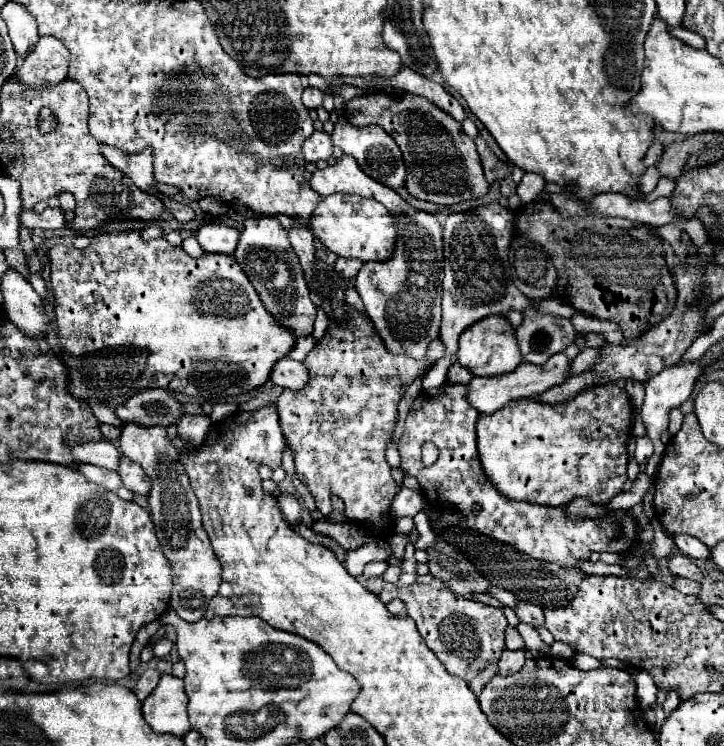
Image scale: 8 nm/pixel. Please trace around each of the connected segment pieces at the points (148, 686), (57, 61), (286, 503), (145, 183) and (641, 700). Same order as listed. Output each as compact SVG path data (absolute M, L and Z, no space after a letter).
M156 668L146 670L146 672L140 676L140 680L138 680L138 684L136 684L136 690L134 690L134 694L138 696L138 700L146 700L146 698L150 696L150 692L158 686L158 680L160 680L160 672L158 672Z
M42 36L30 56L16 70L16 78L28 88L58 84L66 78L68 56L70 52L66 52L66 46L60 40Z
M284 494L278 502L280 502L280 510L282 510L284 518L286 518L290 524L300 522L300 504L298 504L298 500L296 500L294 496Z
M100 144L100 152L102 156L106 156L106 160L118 168L122 174L130 176L130 180L134 180L134 184L142 190L150 190L154 184L154 174L152 174L152 156L150 152L140 152L140 154L124 154L122 150L114 148L114 146L106 146Z
M644 670L636 672L634 674L634 682L636 682L636 696L638 696L638 706L642 710L646 708L652 708L654 702L656 702L656 694L658 694L658 688L652 680L652 676Z

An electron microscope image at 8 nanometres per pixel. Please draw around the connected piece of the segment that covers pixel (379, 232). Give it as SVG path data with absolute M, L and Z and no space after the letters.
M332 194L318 204L308 224L322 240L322 244L336 256L358 258L362 262L382 262L394 254L394 238L398 238L394 220L390 212L374 198L362 198L356 194Z

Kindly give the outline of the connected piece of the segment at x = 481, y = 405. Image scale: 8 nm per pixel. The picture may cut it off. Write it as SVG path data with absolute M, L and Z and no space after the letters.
M558 352L546 364L542 364L542 366L534 366L534 364L522 362L514 372L504 374L504 376L490 376L490 378L488 376L486 378L478 378L476 376L466 386L468 388L468 402L480 414L494 414L498 408L502 408L504 404L508 404L512 400L534 396L534 394L544 392L546 388L552 388L552 386L558 386L558 384L566 382L568 374L570 374L570 362L572 360L564 352Z

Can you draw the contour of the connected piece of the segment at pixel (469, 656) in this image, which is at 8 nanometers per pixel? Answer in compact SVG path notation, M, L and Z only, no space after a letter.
M432 580L426 586L412 584L406 588L396 588L394 584L384 584L380 600L388 604L390 600L402 600L406 604L408 616L416 622L420 636L426 640L428 648L444 664L444 668L464 680L472 680L480 670L498 660L504 652L504 630L508 626L502 610L486 606L482 602L454 598L450 590L444 588L440 580Z

